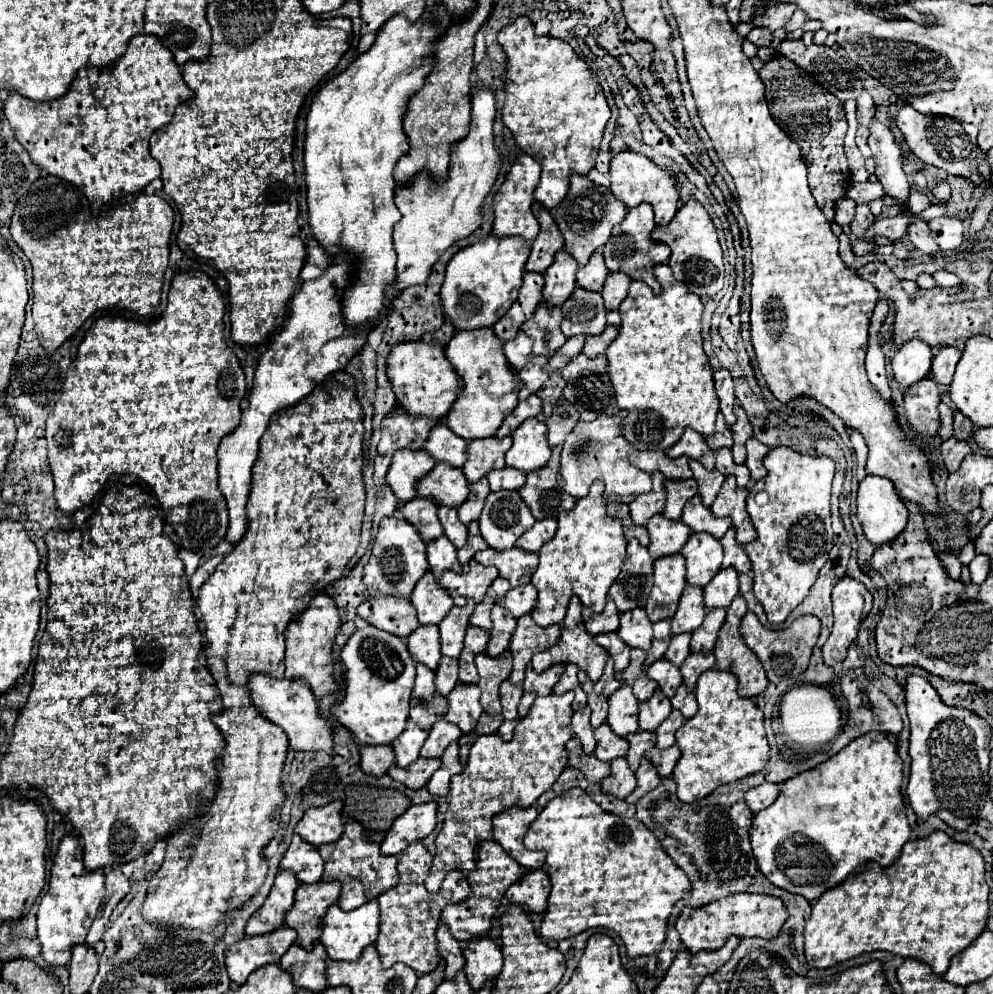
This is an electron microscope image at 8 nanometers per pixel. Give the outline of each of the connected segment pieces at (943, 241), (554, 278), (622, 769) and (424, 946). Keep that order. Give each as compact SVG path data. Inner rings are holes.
M933 218L929 220L929 230L941 250L953 250L963 242L963 226L957 218Z
M559 250L559 254L555 254L553 264L543 274L545 276L543 298L549 306L561 306L571 296L571 292L575 290L577 268L579 264L565 250Z
M615 758L611 760L611 774L603 778L601 782L603 792L613 794L617 798L625 798L633 792L635 788L635 774L629 768L629 762L625 758Z
M411 842L399 856L399 864L397 864L397 870L401 876L399 884L377 898L379 910L381 910L381 922L379 922L379 938L375 942L375 948L385 968L391 968L395 962L403 962L419 974L427 974L435 970L439 962L435 930L439 924L441 910L447 904L455 904L471 896L469 882L465 874L459 870L451 870L445 876L439 892L435 894L427 892L425 876L429 874L429 868L431 868L431 854L427 852L427 848L421 842Z

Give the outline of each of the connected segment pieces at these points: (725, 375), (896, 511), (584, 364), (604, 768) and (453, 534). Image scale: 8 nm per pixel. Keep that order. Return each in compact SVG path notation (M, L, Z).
M727 368L715 370L715 390L717 396L721 400L721 412L727 420L727 424L731 426L735 422L735 414L733 414L733 404L735 404L735 392L733 392L733 378L729 374Z
M867 476L859 484L859 492L857 492L857 518L863 526L867 540L875 546L883 546L883 544L895 540L897 534L903 532L907 518L909 518L909 512L907 512L905 502L899 498L899 494L897 494L897 490L889 478Z
M583 354L575 356L563 370L563 378L567 382L565 390L563 390L563 396L575 406L575 410L581 414L581 420L589 422L589 420L595 420L597 416L601 414L617 414L619 408L615 404L615 392L613 392L613 386L611 386L611 380L609 380L609 374L605 370L605 356L597 356L597 358L585 358Z
M575 736L567 744L567 752L569 752L569 766L579 768L589 782L599 782L603 776L609 774L609 764L599 762L599 758L595 758L593 754L583 754L579 740Z
M439 506L439 520L441 526L445 530L445 536L453 542L455 548L465 546L467 540L467 526L463 522L459 522L457 518L457 508L447 508L447 506Z

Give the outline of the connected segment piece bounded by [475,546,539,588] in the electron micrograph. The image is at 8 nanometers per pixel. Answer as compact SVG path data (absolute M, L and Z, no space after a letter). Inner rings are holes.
M517 546L511 550L505 550L505 552L487 548L487 550L479 550L475 554L477 562L481 562L485 566L497 566L499 576L507 578L513 588L531 582L533 570L537 568L537 562L539 562L537 558L539 558L537 552L527 552Z

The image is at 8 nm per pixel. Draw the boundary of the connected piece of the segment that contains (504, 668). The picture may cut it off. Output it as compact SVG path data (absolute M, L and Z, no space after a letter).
M503 652L499 658L491 658L489 654L477 654L475 664L479 670L479 688L481 688L481 706L487 714L499 714L499 684L507 680L511 672L511 658L507 652Z

